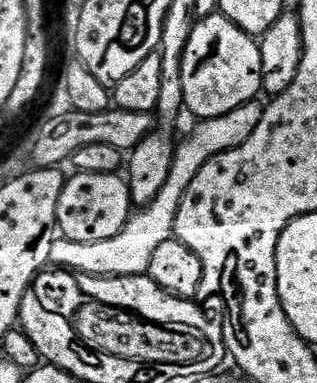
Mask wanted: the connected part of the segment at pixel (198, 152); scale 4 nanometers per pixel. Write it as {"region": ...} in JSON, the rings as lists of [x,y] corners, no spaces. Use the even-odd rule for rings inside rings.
{"region":[[[254,99],[238,106],[238,110],[230,110],[230,114],[199,121],[195,125],[197,128],[184,141],[176,144],[174,162],[170,166],[169,176],[166,177],[166,186],[162,186],[158,198],[154,198],[129,216],[124,229],[114,234],[114,238],[106,238],[102,242],[74,242],[58,238],[52,244],[51,263],[61,269],[86,276],[145,275],[150,266],[150,258],[154,258],[154,250],[158,250],[162,242],[173,239],[178,206],[182,206],[182,198],[190,182],[198,178],[198,170],[202,170],[202,166],[206,166],[210,158],[242,146],[242,142],[246,142],[246,138],[250,138],[250,134],[258,130],[258,122],[262,122],[265,109],[265,105],[260,103],[259,99]]]}

